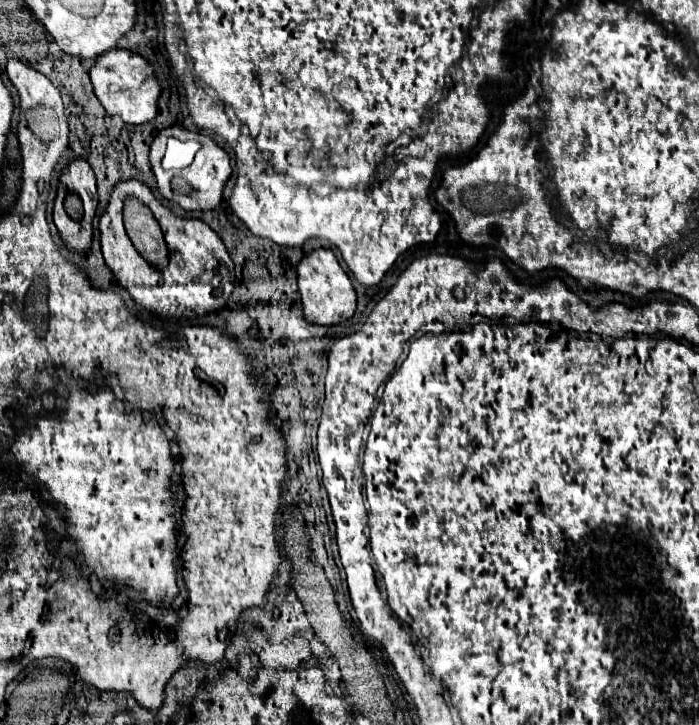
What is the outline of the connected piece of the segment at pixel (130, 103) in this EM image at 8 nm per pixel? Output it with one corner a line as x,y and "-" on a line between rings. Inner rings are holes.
117,48
103,52
101,56
95,58
89,76
95,88
95,96
99,98
109,116
119,116
127,124
145,124
155,118
161,86
153,76
153,68
143,56

